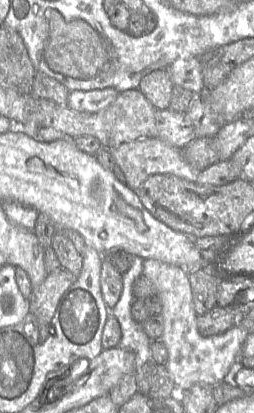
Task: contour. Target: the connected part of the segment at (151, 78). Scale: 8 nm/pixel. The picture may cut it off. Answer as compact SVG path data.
M166 68L156 69L145 75L140 83L139 89L147 100L157 109L169 108L174 84Z

